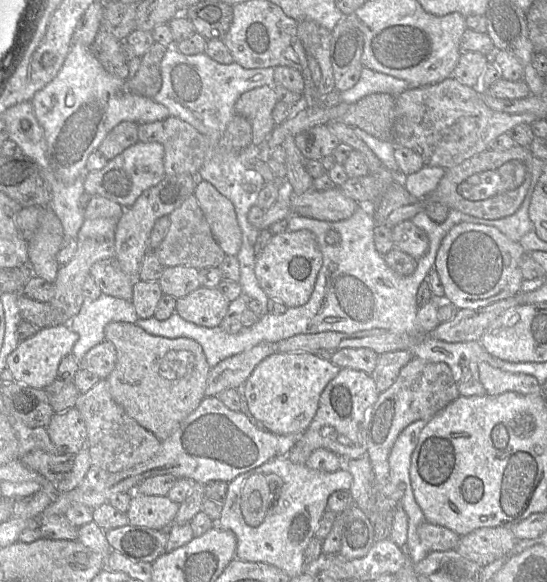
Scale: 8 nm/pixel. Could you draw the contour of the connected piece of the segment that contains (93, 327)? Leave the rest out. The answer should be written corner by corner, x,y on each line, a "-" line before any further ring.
103,293
96,300
84,299
79,313
68,323
78,335
71,354
80,363
91,348
105,340
104,328
108,323
137,320
141,319
131,301

